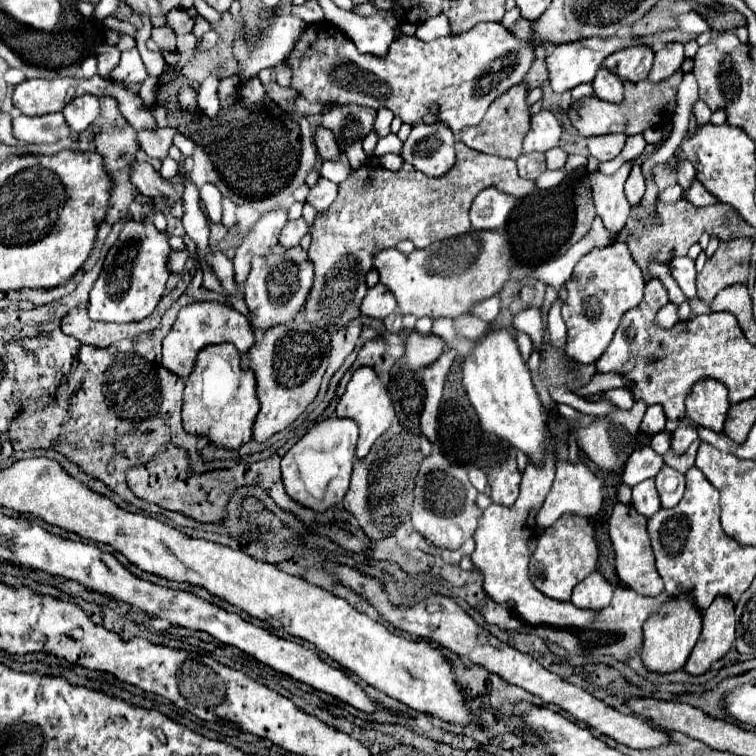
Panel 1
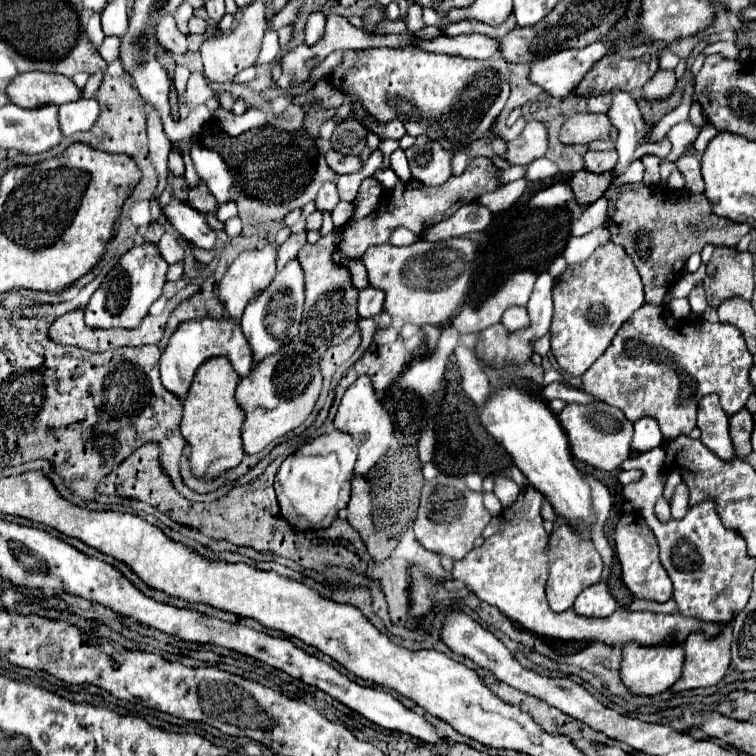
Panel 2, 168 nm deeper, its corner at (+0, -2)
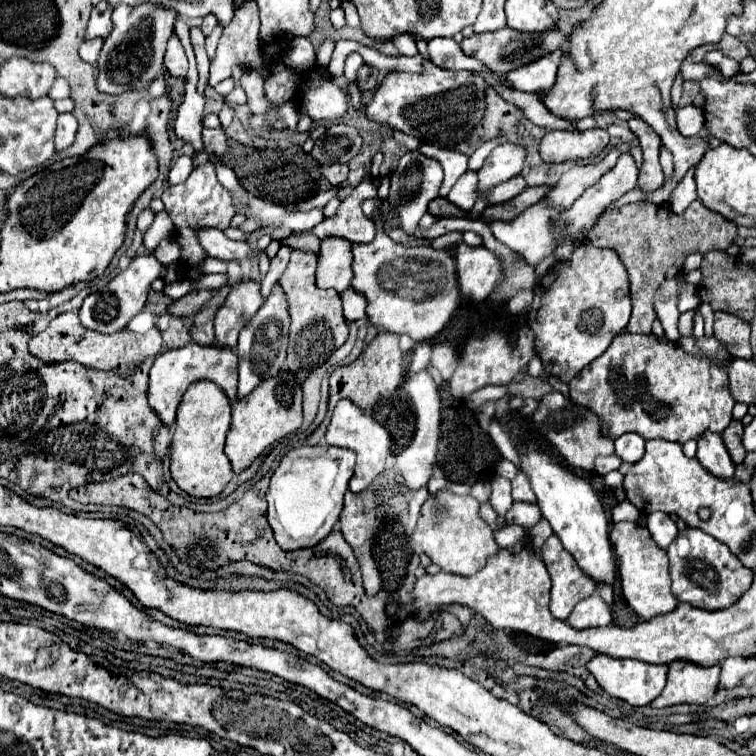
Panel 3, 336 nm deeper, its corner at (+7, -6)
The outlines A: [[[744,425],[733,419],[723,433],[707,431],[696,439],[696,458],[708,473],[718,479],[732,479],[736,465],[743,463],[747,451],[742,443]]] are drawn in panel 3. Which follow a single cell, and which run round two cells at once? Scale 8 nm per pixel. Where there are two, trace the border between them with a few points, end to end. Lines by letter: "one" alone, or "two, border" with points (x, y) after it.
A: two, border (720, 434), (728, 455), (736, 464)

